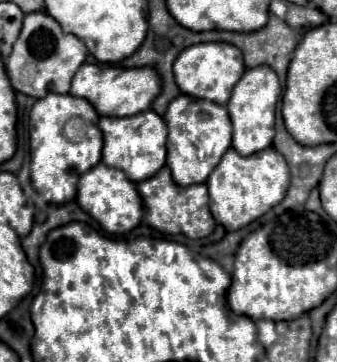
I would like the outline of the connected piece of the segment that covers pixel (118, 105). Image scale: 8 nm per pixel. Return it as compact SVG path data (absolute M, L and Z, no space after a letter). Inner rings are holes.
M83 63L73 77L69 93L87 99L97 109L99 115L127 117L147 111L151 103L159 97L161 89L163 89L163 79L153 65L151 69L127 69L105 63Z

